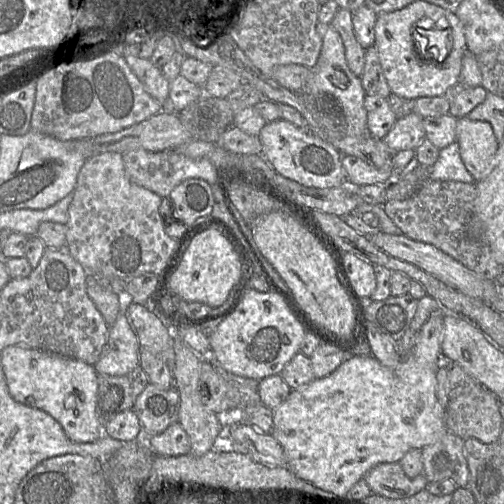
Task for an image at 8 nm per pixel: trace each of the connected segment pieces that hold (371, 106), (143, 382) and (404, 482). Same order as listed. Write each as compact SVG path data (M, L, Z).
M366 94L364 107L367 111L367 128L370 134L383 139L394 126L397 118L386 98Z
M139 365L123 376L98 374L97 377L96 414L102 426L120 412L133 409L137 397L149 383Z
M399 462L380 463L364 476L373 494L392 499L402 499L415 495L428 485L423 474L409 478Z

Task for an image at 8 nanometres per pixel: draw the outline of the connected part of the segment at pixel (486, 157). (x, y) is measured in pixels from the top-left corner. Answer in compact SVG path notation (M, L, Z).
M467 116L457 119L456 141L459 153L475 182L489 171L498 150L498 141L492 125L487 121L471 120Z

